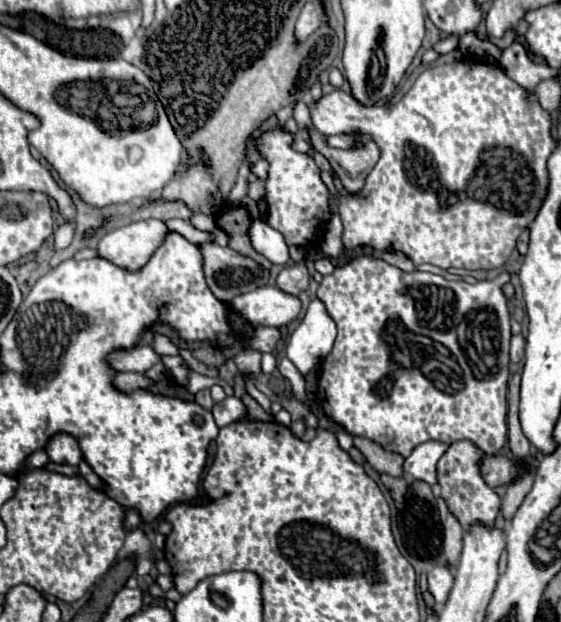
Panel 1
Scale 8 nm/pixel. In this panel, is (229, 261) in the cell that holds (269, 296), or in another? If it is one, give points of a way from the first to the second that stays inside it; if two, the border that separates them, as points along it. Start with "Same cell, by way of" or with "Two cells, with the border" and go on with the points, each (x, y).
Two cells, with the border (228, 305), (234, 297), (240, 296), (242, 293), (252, 292), (254, 289), (259, 289), (268, 284)

